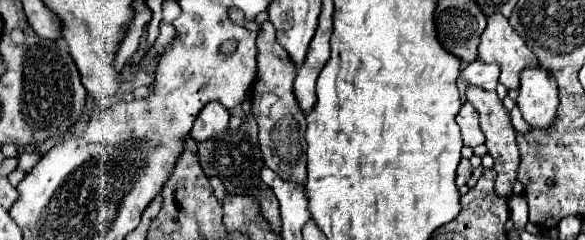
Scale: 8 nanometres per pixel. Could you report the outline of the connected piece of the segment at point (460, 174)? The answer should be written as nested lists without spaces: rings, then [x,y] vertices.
[[[461,159],[459,167],[457,167],[457,179],[455,179],[457,187],[463,187],[467,183],[469,175],[471,175],[471,163],[469,163],[469,159]]]

